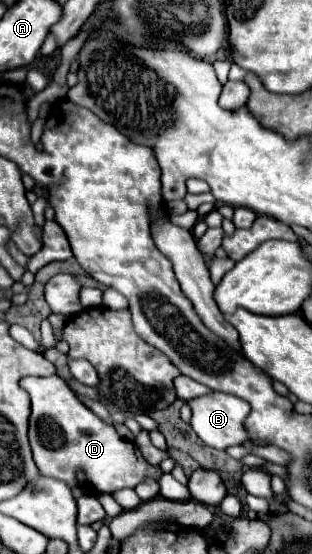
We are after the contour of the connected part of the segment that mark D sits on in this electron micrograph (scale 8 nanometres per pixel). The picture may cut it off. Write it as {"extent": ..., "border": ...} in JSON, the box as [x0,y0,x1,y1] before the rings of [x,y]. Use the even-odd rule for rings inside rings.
{"extent":[19,374,159,492],"border":[[[57,374],[49,378],[27,376],[19,382],[23,390],[31,396],[31,422],[29,422],[29,442],[33,448],[33,458],[43,476],[67,482],[71,488],[77,486],[77,472],[85,472],[89,484],[97,492],[115,492],[121,488],[135,488],[149,472],[149,476],[159,476],[159,470],[149,466],[133,442],[119,438],[113,426],[97,418],[89,408],[85,408],[75,392]]]}

